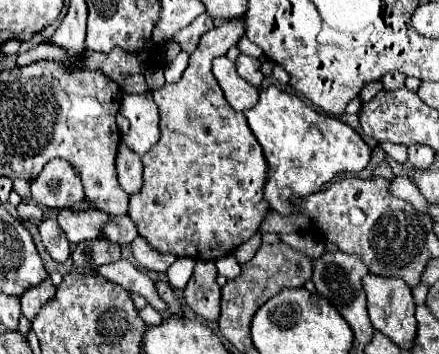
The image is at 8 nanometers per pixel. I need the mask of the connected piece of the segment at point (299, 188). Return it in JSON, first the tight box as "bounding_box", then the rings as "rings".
{"bounding_box":[246,85,370,215],"rings":[[[274,85],[260,91],[260,101],[248,109],[246,113],[248,125],[262,145],[266,163],[268,163],[268,179],[264,185],[264,197],[270,203],[272,211],[278,211],[282,215],[282,203],[288,203],[292,195],[296,197],[308,197],[316,191],[320,191],[326,183],[330,183],[340,173],[358,173],[362,171],[370,161],[370,147],[364,143],[364,139],[346,123],[342,123],[336,117],[318,113],[308,103],[298,99],[296,95],[290,95]]]}

